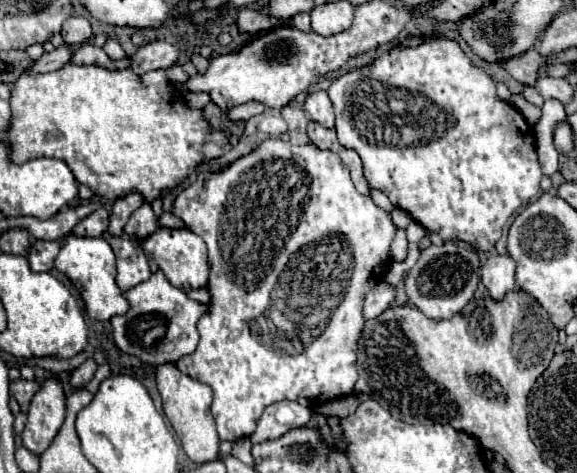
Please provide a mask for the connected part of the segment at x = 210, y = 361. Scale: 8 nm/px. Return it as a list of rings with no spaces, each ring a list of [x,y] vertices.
[[[279,138],[265,140],[265,142],[261,142],[261,146],[255,152],[239,158],[237,162],[233,162],[223,172],[199,174],[197,180],[189,188],[181,190],[181,194],[177,196],[175,206],[173,206],[173,214],[179,216],[181,220],[185,220],[189,230],[199,234],[209,248],[211,304],[209,304],[209,312],[203,314],[199,320],[201,344],[197,346],[197,350],[193,354],[183,356],[177,362],[177,368],[183,374],[211,386],[211,390],[213,390],[211,414],[215,418],[219,438],[235,442],[239,438],[251,436],[255,432],[257,420],[259,420],[261,412],[265,410],[265,406],[279,402],[279,400],[299,400],[299,404],[307,404],[309,408],[317,408],[329,400],[335,400],[341,396],[353,396],[355,394],[355,382],[359,378],[359,374],[357,374],[357,340],[361,336],[361,328],[365,322],[363,314],[361,314],[363,298],[385,276],[387,264],[391,260],[389,244],[395,238],[397,228],[391,222],[391,214],[387,214],[385,210],[375,206],[371,198],[361,196],[355,190],[351,176],[349,176],[349,170],[343,166],[341,158],[331,150],[317,148],[315,144],[293,146],[293,144],[283,142]]]

